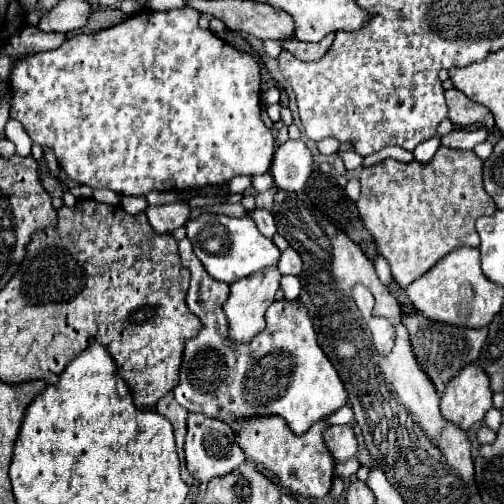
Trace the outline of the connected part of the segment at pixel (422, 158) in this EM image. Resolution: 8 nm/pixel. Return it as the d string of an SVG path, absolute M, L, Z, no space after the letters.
M436 134L436 136L432 136L428 142L422 142L422 144L418 144L416 146L416 150L414 150L414 158L418 160L418 162L428 162L428 160L432 160L432 156L436 154L436 150L440 148L440 136Z

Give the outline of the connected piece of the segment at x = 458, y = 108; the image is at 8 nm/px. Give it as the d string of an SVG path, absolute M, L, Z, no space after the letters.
M446 90L448 102L448 118L456 126L482 126L488 132L494 130L494 118L490 116L486 106L478 106L474 100L468 100L460 90Z

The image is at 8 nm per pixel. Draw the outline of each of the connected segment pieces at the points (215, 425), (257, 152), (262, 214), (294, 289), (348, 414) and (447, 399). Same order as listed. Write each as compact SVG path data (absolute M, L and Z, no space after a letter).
M190 414L188 416L188 434L186 434L184 450L186 450L188 472L192 474L192 478L196 482L204 482L204 484L208 484L212 478L230 474L234 468L238 468L246 460L246 454L238 446L232 428L226 422L204 416L204 414Z
M192 8L169 11L140 11L116 26L106 28L94 34L82 34L67 39L60 48L50 52L36 52L12 62L10 72L10 118L18 120L30 140L38 144L44 152L52 150L56 154L58 166L78 184L92 188L108 188L126 196L146 196L152 190L170 192L170 190L192 190L204 186L222 186L234 176L258 176L266 174L274 156L274 136L260 120L260 66L252 54L240 52L234 46L226 44L210 30L198 26L198 12Z
M258 208L258 210L252 210L250 216L254 218L258 230L260 230L264 236L268 236L268 238L274 236L274 232L276 232L276 224L274 224L274 218L272 218L272 212L270 212L270 210L266 210L266 208Z
M282 276L280 290L284 292L286 300L296 300L300 296L300 280L298 276Z
M342 406L338 412L334 412L332 416L328 416L328 420L332 422L332 424L350 424L352 420L354 420L354 410L352 410L352 406Z
M476 362L466 364L446 386L440 398L440 412L446 420L454 422L462 430L484 420L484 414L492 408L490 378L478 370Z

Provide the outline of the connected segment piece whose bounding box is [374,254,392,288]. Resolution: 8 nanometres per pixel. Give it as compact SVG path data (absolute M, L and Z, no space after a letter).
M378 254L376 256L376 260L374 260L374 268L376 268L376 274L378 274L378 278L384 282L384 286L388 288L390 286L390 282L392 282L392 272L390 272L390 266L388 266L388 262Z

